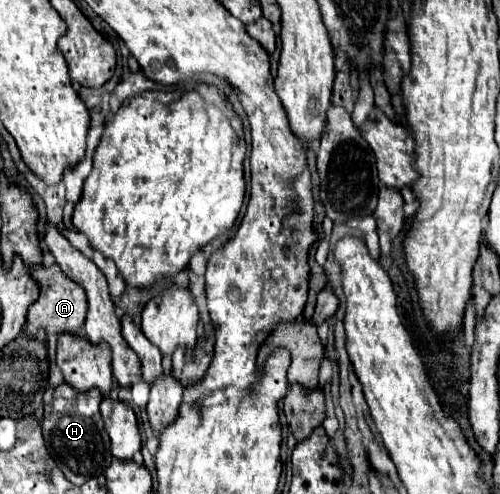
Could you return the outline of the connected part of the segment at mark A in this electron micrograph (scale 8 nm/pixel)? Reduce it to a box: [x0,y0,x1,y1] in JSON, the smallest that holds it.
[27,265,87,337]

